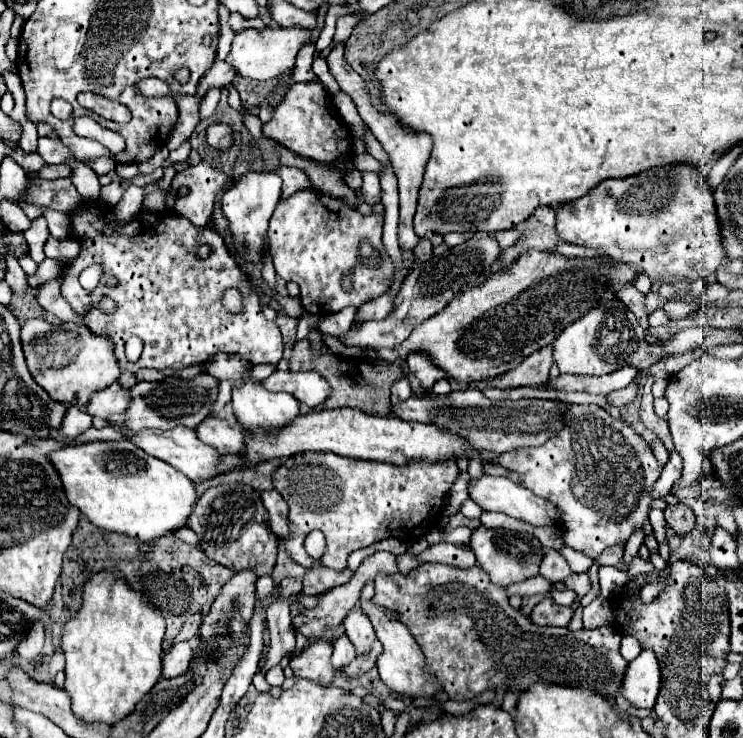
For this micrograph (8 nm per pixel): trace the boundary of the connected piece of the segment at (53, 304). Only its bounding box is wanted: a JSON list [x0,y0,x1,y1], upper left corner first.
[37,276,85,326]

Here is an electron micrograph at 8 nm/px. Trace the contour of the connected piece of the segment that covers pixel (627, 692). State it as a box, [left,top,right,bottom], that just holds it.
[623,650,661,708]

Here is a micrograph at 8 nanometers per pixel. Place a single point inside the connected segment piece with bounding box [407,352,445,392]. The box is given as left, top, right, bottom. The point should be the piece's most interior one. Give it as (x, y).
(427, 374)

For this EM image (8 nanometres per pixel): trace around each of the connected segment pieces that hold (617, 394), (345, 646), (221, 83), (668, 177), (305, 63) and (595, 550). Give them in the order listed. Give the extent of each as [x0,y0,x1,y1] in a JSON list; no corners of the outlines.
[[607,380,637,408],[331,636,355,672],[197,60,235,98],[557,162,727,282],[289,44,317,84],[499,404,663,560]]

